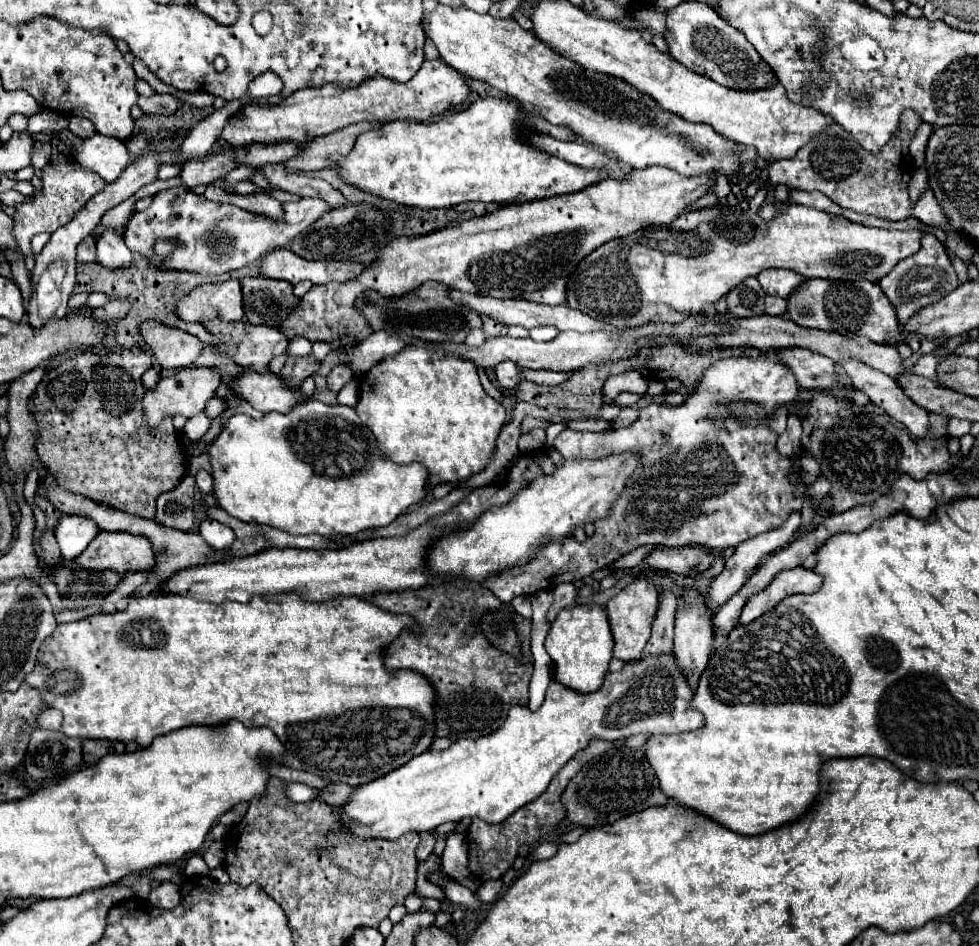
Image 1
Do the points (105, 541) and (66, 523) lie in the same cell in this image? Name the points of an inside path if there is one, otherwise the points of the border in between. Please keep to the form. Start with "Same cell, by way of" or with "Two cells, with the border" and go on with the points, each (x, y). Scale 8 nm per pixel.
Two cells, with the border (71, 563), (74, 561), (74, 558), (77, 558), (90, 545), (90, 542), (93, 542), (93, 539), (101, 531)

